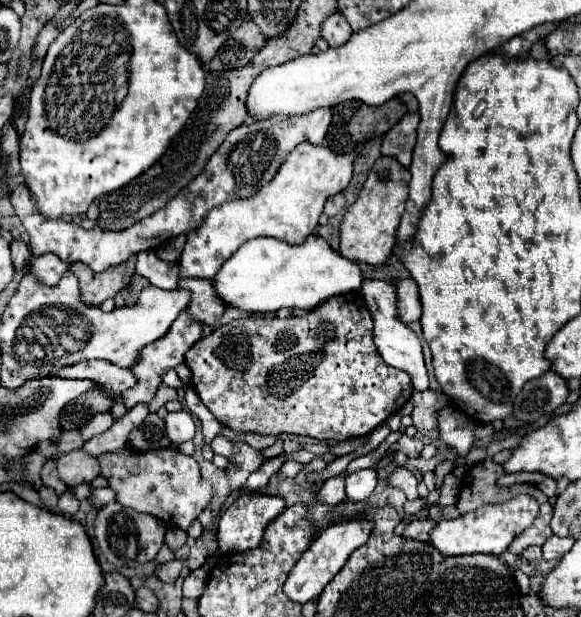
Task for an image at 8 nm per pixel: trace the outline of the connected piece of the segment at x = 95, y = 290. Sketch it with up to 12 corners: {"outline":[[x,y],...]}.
{"outline":[[136,256],[100,274],[70,264],[82,302],[100,306],[132,278]]}

